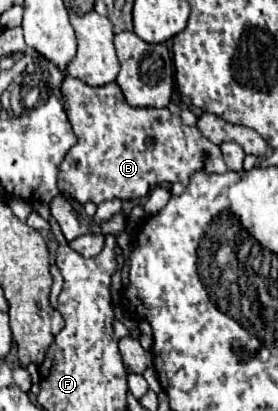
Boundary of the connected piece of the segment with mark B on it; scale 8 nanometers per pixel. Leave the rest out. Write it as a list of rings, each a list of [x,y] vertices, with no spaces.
[[[67,76],[61,86],[65,94],[65,112],[77,136],[77,144],[67,152],[59,166],[59,190],[73,196],[77,202],[95,202],[105,200],[131,200],[143,198],[151,192],[153,186],[163,182],[189,182],[189,176],[205,170],[225,174],[227,166],[223,162],[221,150],[217,144],[207,140],[197,126],[187,126],[177,114],[171,114],[167,108],[133,108],[121,96],[121,88],[111,82],[105,86],[87,86],[85,82]]]

